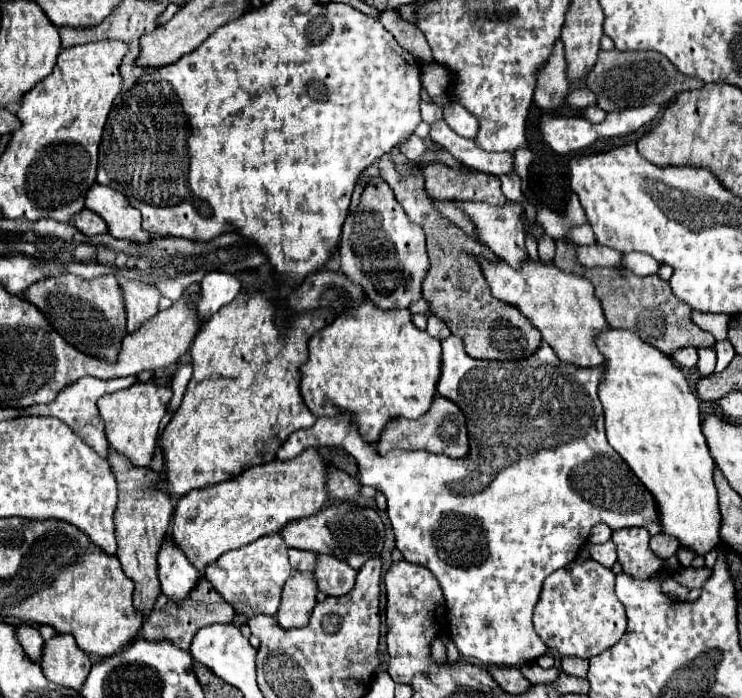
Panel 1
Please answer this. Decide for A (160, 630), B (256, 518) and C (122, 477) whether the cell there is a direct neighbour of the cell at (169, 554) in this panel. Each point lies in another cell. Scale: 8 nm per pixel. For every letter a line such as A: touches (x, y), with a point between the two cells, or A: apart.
A: touches (182, 598)
B: touches (184, 556)
C: touches (157, 564)

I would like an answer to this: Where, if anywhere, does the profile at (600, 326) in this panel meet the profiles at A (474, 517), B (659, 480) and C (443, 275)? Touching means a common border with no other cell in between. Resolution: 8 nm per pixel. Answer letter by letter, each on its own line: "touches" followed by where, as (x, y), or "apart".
A: touches (565, 361)
B: touches (598, 346)
C: touches (501, 299)

